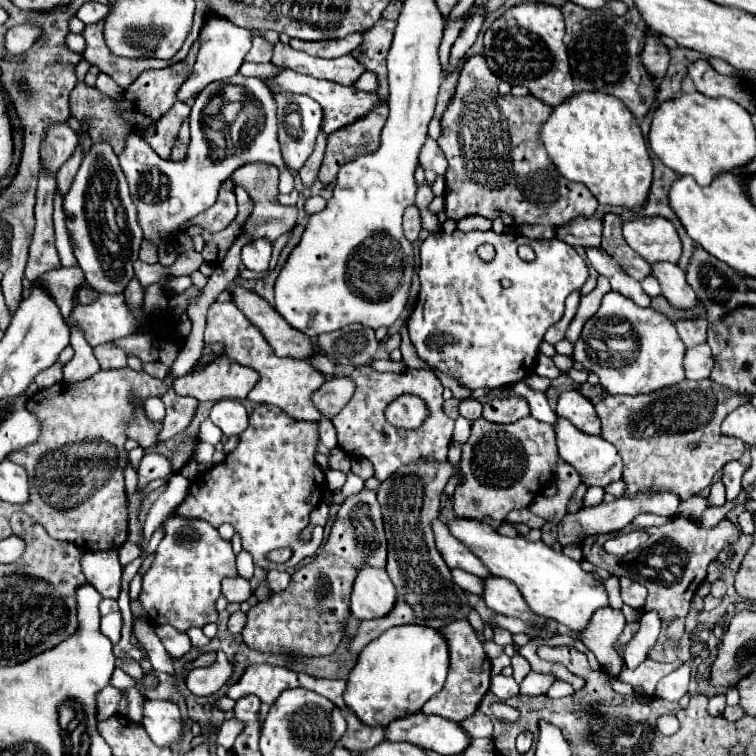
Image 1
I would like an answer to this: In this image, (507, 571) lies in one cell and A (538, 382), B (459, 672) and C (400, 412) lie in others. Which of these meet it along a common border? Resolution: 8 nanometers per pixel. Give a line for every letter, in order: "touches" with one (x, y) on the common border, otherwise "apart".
A: apart
B: apart
C: apart

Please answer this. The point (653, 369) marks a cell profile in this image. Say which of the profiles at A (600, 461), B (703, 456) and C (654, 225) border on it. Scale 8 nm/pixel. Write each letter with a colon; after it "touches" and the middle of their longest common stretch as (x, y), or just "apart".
A: apart
B: touches (644, 393)
C: apart

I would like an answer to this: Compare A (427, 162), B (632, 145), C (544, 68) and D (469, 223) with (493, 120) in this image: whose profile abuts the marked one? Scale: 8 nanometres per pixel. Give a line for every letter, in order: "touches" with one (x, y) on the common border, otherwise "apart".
A: touches (443, 155)
B: touches (556, 168)
C: touches (490, 69)
D: touches (476, 215)

